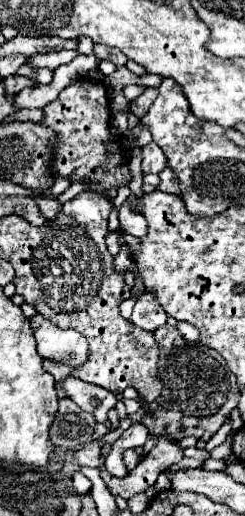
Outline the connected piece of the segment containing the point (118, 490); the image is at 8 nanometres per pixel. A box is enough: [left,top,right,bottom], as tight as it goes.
[101,438,183,498]

